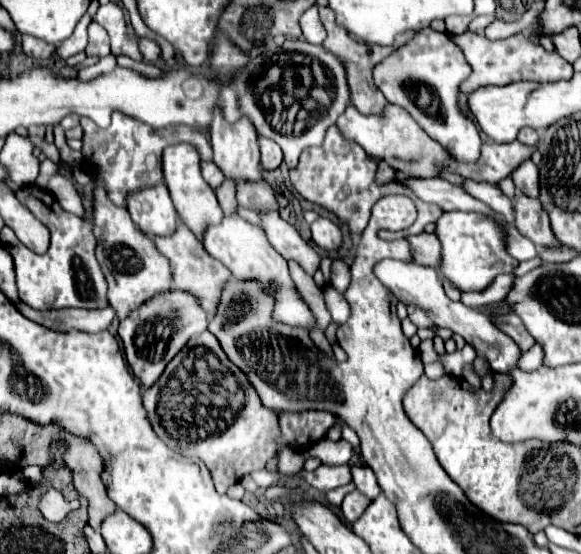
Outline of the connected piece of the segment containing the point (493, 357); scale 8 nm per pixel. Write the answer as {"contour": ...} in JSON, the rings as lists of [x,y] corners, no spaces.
{"contour":[[[385,258],[379,260],[375,264],[375,276],[407,306],[415,306],[419,310],[423,310],[439,328],[449,328],[455,334],[461,334],[467,344],[471,344],[477,352],[477,356],[487,358],[487,362],[491,364],[491,368],[495,372],[507,372],[511,368],[517,366],[517,358],[521,354],[519,346],[505,334],[501,332],[487,314],[479,312],[479,310],[471,310],[467,306],[463,306],[461,302],[453,302],[447,298],[443,284],[439,280],[439,274],[435,268],[431,266],[419,266],[417,262],[403,262],[403,260],[393,260],[393,258]]]}

